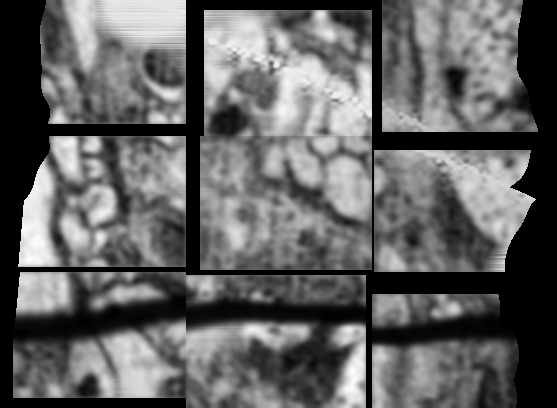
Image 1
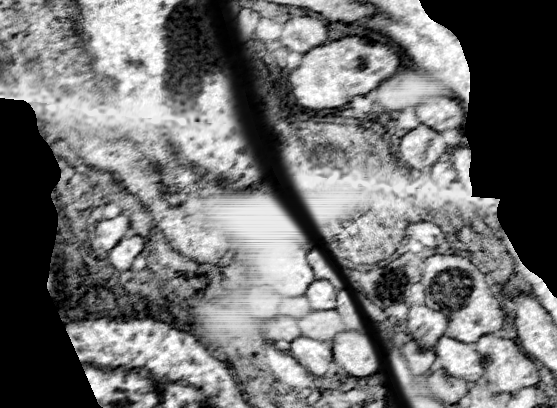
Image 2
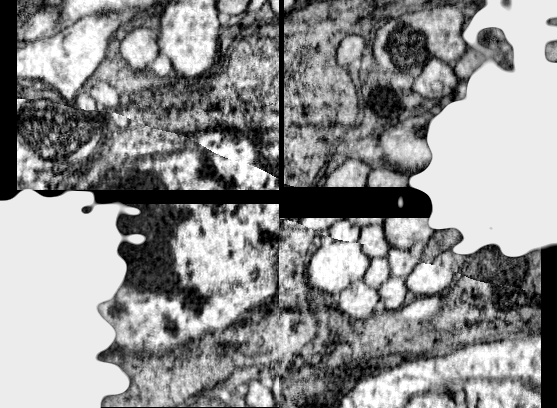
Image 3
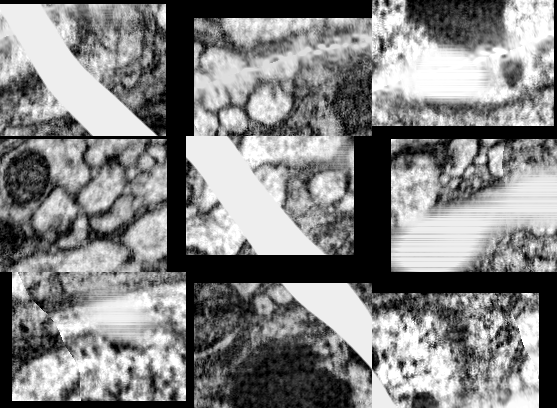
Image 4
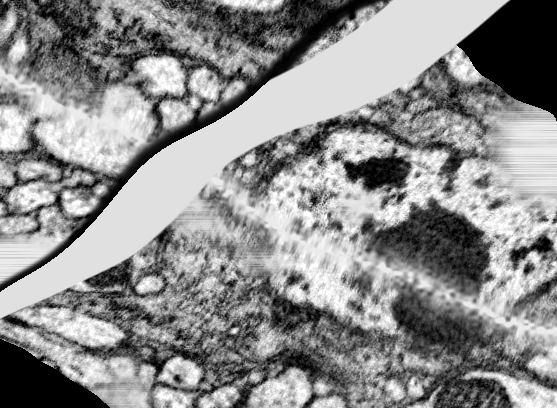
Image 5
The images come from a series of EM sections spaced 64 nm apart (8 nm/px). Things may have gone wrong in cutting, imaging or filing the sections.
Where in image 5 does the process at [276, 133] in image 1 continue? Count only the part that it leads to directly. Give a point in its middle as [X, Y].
[82, 141]

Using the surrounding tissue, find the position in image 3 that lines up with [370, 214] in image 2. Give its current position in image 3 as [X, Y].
[309, 90]

